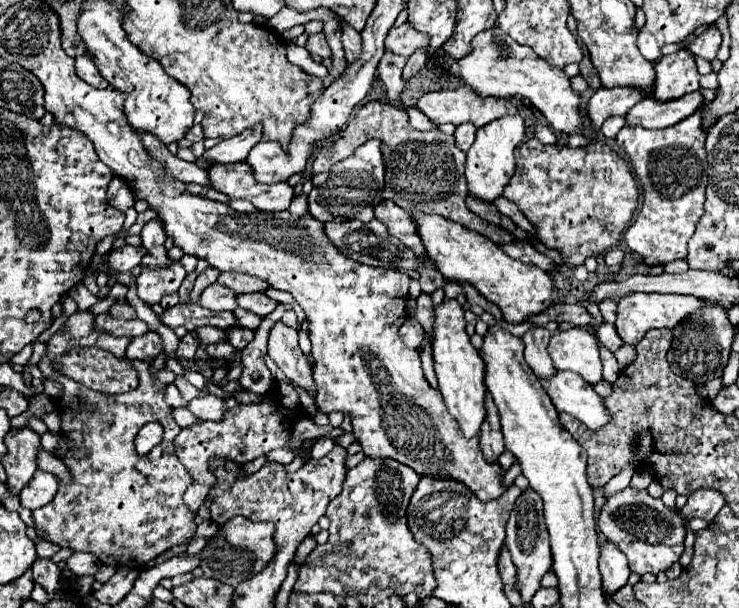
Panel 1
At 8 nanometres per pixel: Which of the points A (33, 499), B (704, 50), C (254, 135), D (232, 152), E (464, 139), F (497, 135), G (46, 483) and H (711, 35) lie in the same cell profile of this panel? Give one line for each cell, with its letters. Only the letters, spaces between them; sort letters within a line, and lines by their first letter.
A G
B H
C D
E
F

